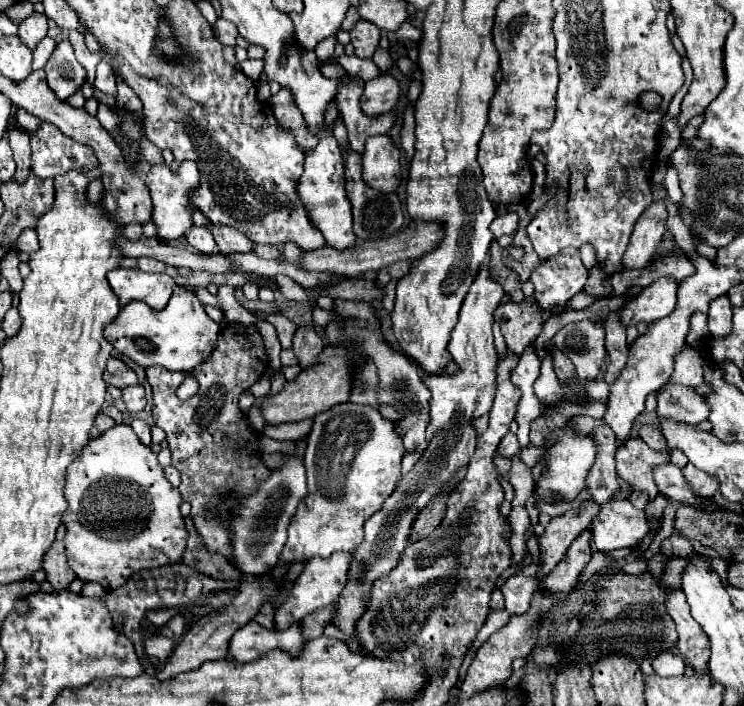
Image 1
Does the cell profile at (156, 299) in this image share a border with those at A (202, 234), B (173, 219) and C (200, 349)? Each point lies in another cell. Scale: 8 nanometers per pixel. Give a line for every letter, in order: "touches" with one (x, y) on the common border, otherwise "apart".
A: apart
B: apart
C: touches (149, 305)

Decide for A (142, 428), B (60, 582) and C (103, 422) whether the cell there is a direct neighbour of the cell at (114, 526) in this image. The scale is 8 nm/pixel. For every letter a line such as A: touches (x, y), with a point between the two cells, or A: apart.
A: touches (138, 436)
B: touches (67, 560)
C: touches (104, 432)

